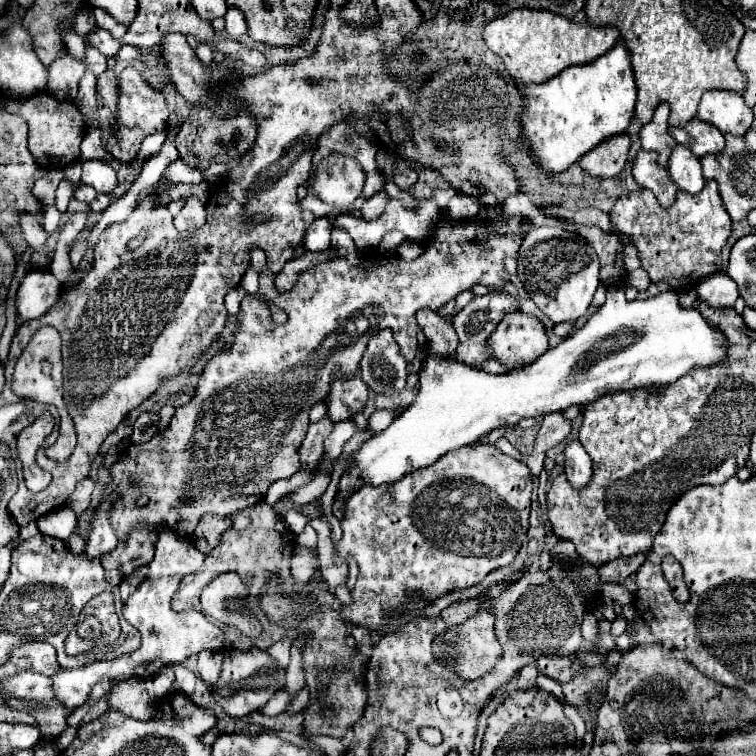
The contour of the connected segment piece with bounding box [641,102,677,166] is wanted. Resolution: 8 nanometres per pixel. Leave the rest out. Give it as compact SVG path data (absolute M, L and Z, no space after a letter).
M661 102L655 110L655 116L649 124L645 124L641 128L641 146L643 150L655 150L659 154L661 166L667 166L669 162L669 154L673 150L673 146L677 144L673 140L673 136L669 134L669 106L665 102Z

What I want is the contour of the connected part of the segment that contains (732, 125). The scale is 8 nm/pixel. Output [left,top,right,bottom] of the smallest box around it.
[697,90,753,136]

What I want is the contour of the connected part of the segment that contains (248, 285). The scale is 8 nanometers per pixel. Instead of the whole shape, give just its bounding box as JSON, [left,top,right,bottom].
[240,266,265,300]

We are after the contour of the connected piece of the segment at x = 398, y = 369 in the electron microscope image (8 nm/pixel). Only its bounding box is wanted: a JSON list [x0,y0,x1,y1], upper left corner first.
[361,330,407,392]

